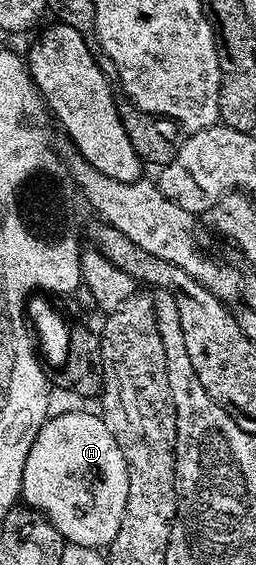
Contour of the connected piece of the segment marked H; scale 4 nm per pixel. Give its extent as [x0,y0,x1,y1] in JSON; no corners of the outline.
[21,409,128,548]

